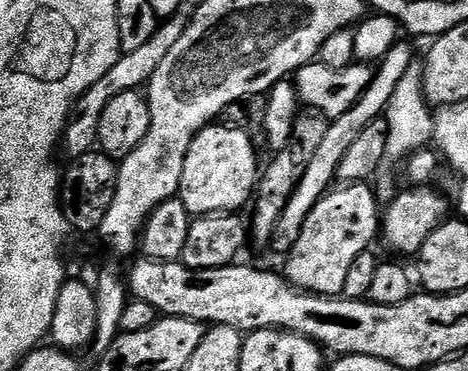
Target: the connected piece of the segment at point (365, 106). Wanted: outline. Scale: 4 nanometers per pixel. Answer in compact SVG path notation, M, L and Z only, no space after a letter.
M397 42L378 62L365 94L361 94L361 98L357 98L357 102L353 102L353 106L349 110L345 110L345 114L341 114L341 118L328 123L325 138L322 140L321 146L317 146L317 154L313 154L313 158L309 158L309 167L305 169L305 178L301 178L297 190L293 190L293 194L275 227L273 248L276 248L280 254L291 251L301 234L301 226L305 226L305 218L309 218L309 210L313 210L313 206L317 206L317 202L322 196L332 191L339 174L341 160L348 153L349 146L353 146L353 142L357 142L357 134L361 134L361 130L365 130L365 126L369 126L386 113L389 98L393 98L393 90L397 90L397 82L401 82L401 74L405 74L405 70L409 70L412 62L413 56L411 56L410 46L403 44L403 42Z

